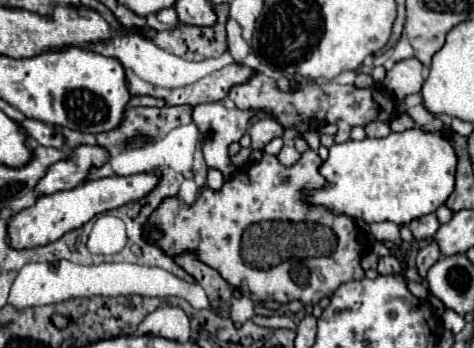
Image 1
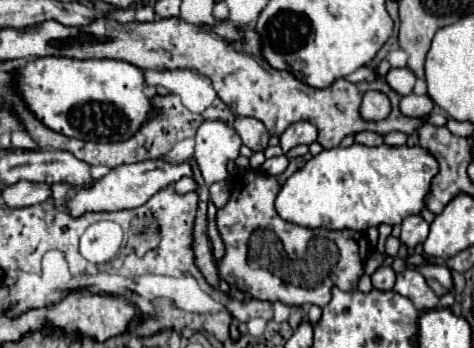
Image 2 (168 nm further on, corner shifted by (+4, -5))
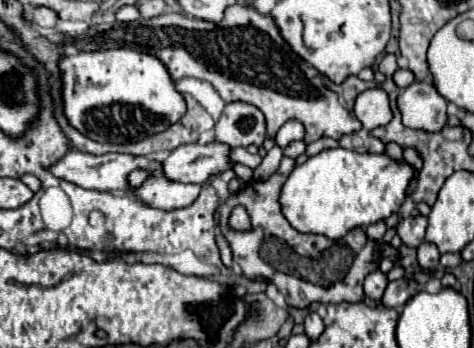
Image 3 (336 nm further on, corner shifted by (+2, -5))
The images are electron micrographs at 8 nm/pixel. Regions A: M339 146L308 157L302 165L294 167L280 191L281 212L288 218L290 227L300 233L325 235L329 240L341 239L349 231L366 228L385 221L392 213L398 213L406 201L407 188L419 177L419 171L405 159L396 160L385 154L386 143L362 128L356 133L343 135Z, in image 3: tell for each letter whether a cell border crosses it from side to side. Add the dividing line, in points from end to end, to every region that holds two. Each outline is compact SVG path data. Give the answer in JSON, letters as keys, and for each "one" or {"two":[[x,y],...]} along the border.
{"A":{"two":[[339,146],[359,152],[383,153]]}}

